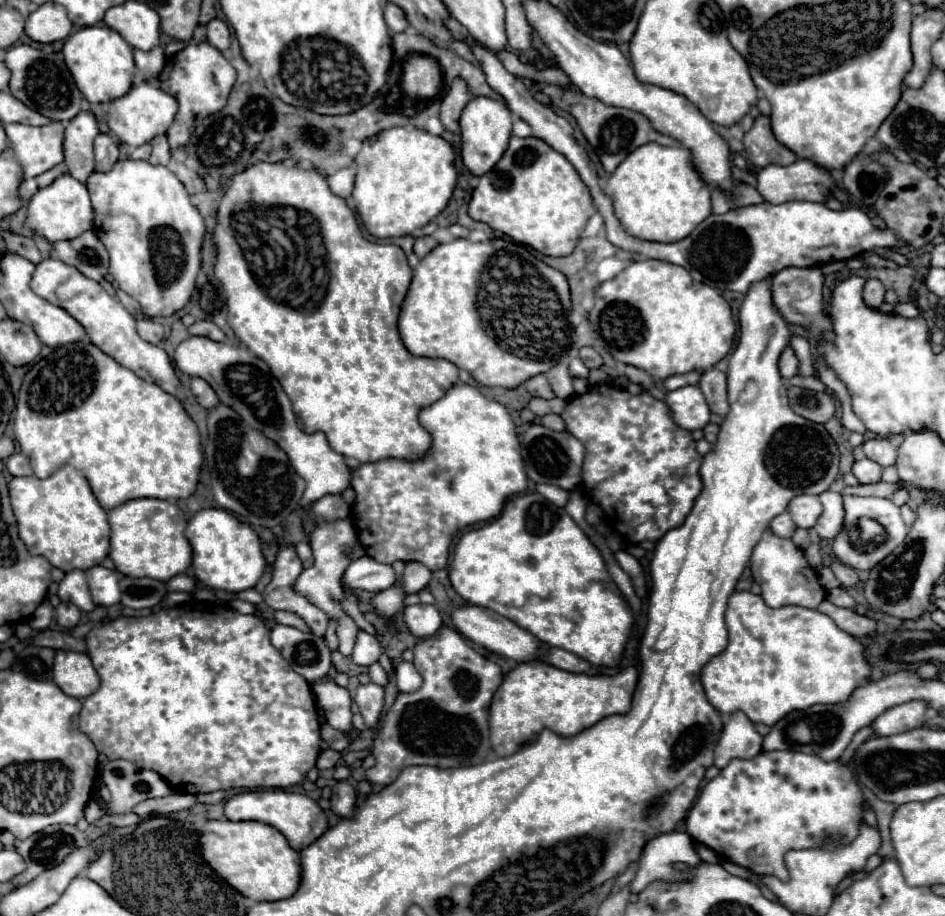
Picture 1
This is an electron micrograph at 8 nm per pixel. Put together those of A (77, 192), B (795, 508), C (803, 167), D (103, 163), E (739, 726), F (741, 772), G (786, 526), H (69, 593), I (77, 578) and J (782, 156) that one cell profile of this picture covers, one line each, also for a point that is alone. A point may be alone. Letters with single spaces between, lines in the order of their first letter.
A
B
C
D
E
F
G
H I
J

